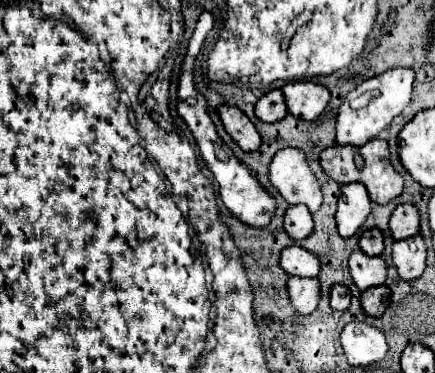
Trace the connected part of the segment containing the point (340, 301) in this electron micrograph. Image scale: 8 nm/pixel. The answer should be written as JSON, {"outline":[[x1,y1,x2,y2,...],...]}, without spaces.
{"outline":[[332,286,330,306,334,310,340,310,340,312,348,310,350,308,350,300,352,300,352,296,350,296,350,290,346,286]]}

